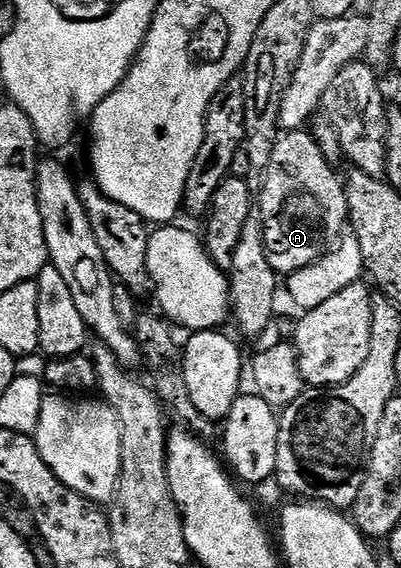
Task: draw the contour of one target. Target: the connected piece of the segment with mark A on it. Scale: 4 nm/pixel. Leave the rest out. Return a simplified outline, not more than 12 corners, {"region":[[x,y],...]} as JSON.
{"region":[[308,131],[277,136],[258,187],[270,267],[310,267],[348,225]]}

